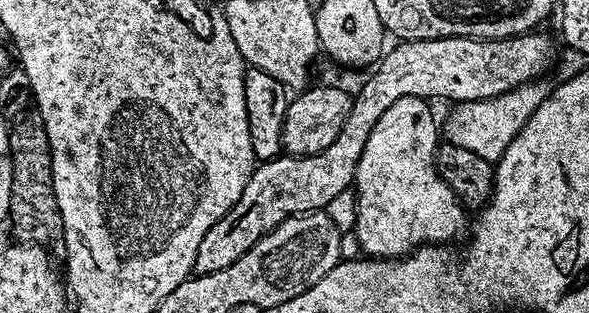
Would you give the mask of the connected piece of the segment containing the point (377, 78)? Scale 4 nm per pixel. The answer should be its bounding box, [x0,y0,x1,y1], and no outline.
[193,32,558,274]

